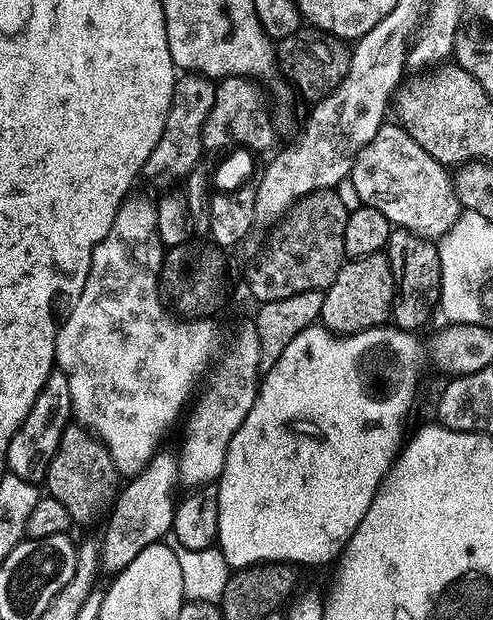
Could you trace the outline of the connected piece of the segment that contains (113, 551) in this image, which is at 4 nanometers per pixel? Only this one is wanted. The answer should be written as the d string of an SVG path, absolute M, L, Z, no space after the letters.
M158 451L153 458L141 468L141 472L128 478L121 489L121 494L113 501L113 511L105 527L105 539L100 540L101 566L105 573L120 573L143 547L151 547L164 542L173 528L173 510L175 496L173 492L179 486L181 466L176 452Z

